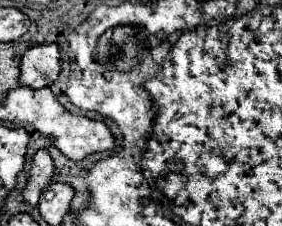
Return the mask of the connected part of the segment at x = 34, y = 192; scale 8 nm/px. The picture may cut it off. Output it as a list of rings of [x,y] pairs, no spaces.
[[[40,149],[40,151],[34,155],[34,163],[32,163],[32,171],[30,171],[28,185],[26,185],[26,189],[22,191],[24,201],[30,203],[30,205],[38,205],[42,189],[52,183],[52,175],[54,175],[52,157],[50,157],[48,149]]]

